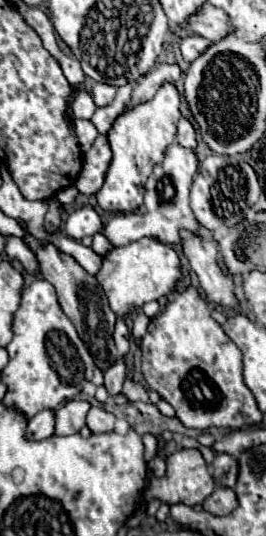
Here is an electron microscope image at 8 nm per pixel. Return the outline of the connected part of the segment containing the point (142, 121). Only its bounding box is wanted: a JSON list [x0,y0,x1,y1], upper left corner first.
[97,84,179,212]

